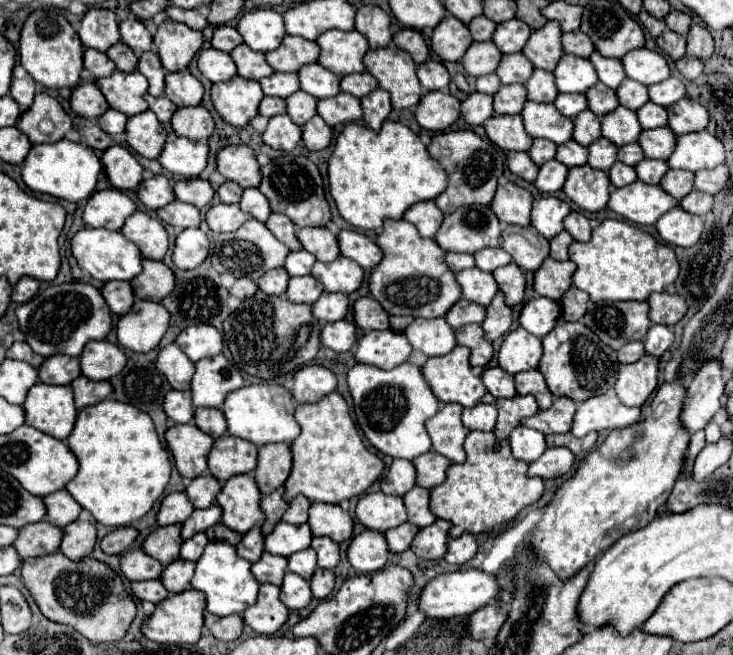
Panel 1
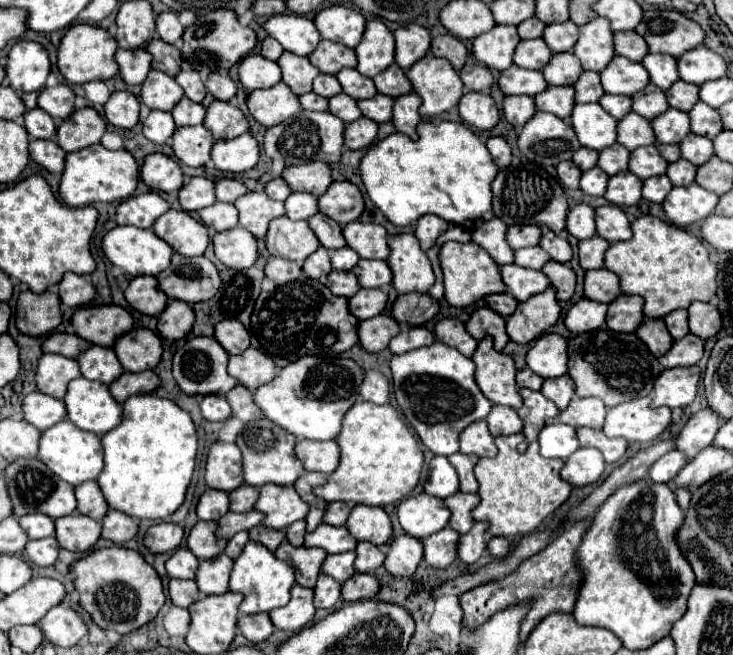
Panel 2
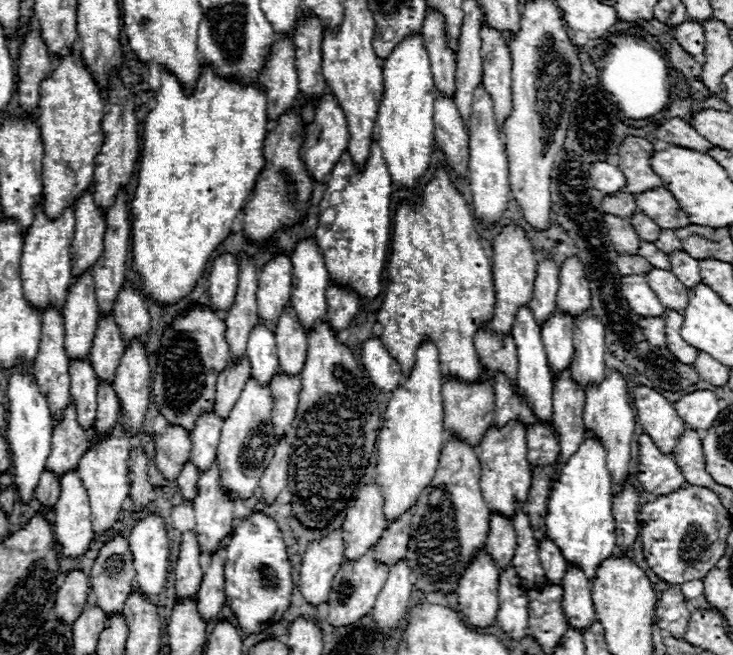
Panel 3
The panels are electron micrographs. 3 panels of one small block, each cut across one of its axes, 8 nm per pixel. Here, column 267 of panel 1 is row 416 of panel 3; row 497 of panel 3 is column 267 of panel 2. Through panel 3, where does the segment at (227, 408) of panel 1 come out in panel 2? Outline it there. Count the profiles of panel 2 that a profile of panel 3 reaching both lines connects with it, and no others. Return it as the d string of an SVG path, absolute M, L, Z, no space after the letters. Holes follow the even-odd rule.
M302 356L300 360L282 368L274 380L262 384L254 392L254 400L268 420L292 432L296 438L334 440L340 432L342 416L356 402L360 384L362 368L352 360Z

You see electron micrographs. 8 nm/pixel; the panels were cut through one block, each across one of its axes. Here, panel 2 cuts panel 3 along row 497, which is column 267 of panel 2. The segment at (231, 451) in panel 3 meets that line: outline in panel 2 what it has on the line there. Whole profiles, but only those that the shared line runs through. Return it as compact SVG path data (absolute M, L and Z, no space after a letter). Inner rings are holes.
M286 216L270 222L266 234L266 250L272 256L304 262L318 246L320 242L306 222L294 222Z

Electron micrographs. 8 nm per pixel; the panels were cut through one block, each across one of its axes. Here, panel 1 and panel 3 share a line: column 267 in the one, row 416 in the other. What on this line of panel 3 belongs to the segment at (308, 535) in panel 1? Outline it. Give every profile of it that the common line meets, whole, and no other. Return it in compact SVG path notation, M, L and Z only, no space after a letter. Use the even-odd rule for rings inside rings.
M520 306L516 310L516 320L512 326L512 336L516 342L516 352L518 352L518 386L524 392L524 396L530 400L534 414L540 420L552 420L552 370L548 366L548 356L540 338L540 326L536 324L530 306Z

